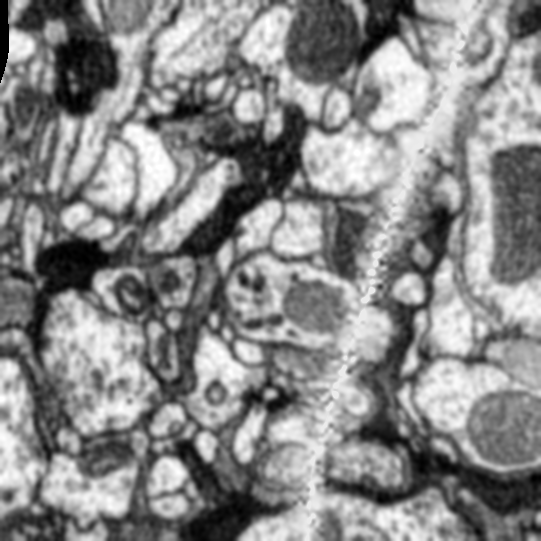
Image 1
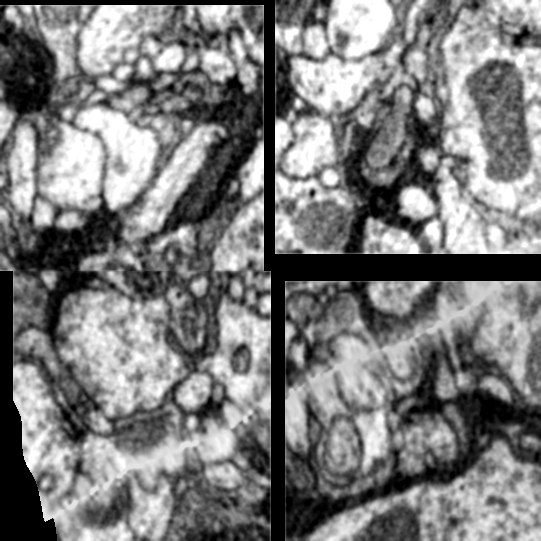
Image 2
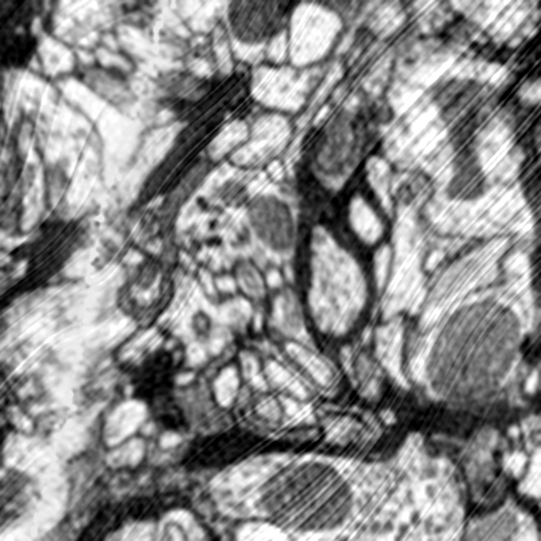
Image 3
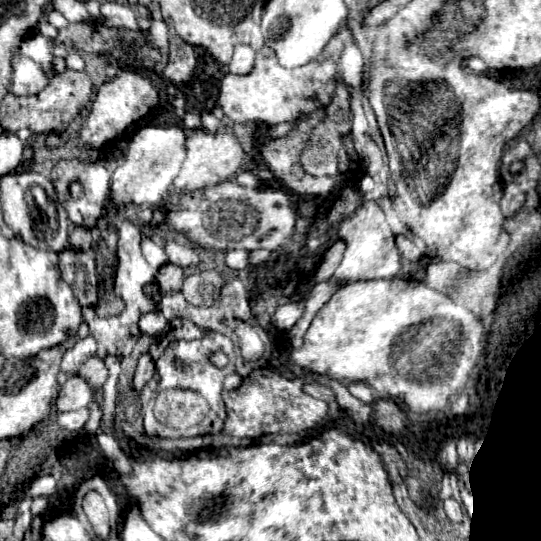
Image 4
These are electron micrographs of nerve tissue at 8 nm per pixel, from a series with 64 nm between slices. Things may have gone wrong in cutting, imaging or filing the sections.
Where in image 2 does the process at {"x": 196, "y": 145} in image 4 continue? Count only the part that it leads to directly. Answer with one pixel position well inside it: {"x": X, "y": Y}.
{"x": 316, "y": 138}

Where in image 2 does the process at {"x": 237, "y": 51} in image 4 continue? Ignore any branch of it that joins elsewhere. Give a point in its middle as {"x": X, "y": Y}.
{"x": 315, "y": 40}

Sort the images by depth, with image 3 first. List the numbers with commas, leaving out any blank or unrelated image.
3, 2, 1, 4

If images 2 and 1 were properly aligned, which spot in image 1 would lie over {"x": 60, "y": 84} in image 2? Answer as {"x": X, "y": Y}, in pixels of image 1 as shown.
{"x": 114, "y": 89}

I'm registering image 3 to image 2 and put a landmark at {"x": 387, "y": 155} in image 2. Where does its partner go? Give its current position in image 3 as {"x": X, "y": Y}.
{"x": 335, "y": 159}

